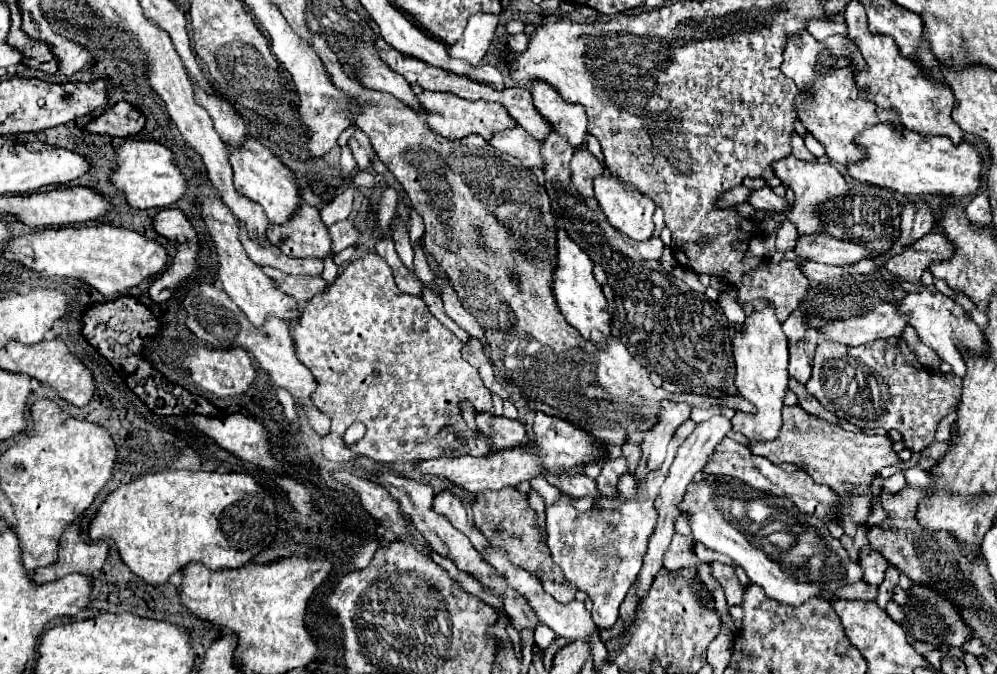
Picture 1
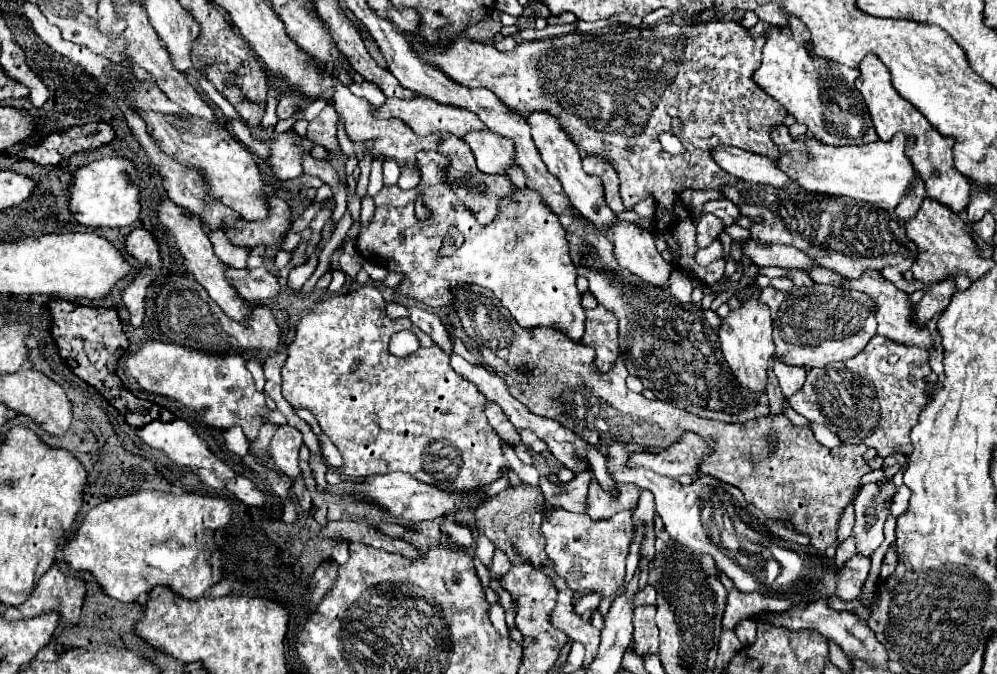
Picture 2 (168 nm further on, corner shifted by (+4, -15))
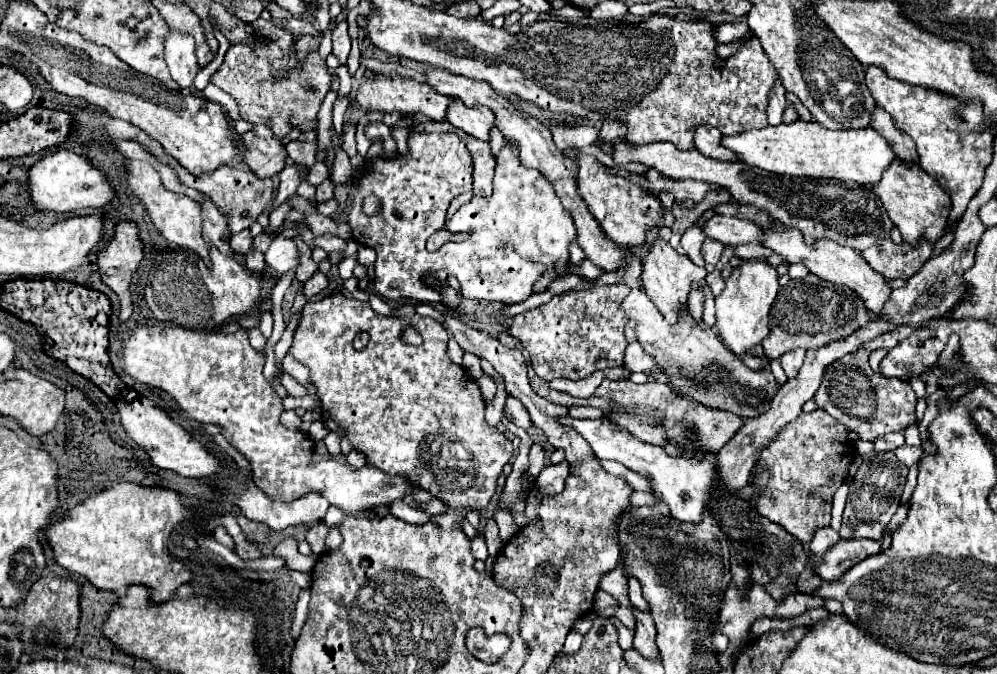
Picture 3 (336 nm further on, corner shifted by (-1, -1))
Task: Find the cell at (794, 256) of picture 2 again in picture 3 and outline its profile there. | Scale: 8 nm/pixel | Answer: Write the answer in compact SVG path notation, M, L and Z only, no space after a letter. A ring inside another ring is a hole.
M712 215L708 221L704 221L702 231L706 233L706 237L716 239L722 245L740 245L750 241L760 243L764 237L754 223L730 215Z

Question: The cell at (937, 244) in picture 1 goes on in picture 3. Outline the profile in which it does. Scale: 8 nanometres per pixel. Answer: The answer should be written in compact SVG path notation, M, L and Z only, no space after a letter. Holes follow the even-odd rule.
M628 139L616 141L612 145L612 161L616 165L640 163L646 167L658 169L662 175L672 179L698 179L706 183L720 185L730 191L730 195L738 203L752 203L762 211L768 211L782 223L794 225L802 231L806 243L814 243L816 239L834 239L840 245L848 245L856 251L864 251L872 245L876 237L890 239L890 229L894 227L882 207L882 201L868 191L864 185L842 183L842 181L816 181L816 179L796 179L796 177L780 177L772 173L764 173L760 169L752 169L742 163L726 163L702 157L696 149L676 149L668 141L658 141L652 145L628 145Z

